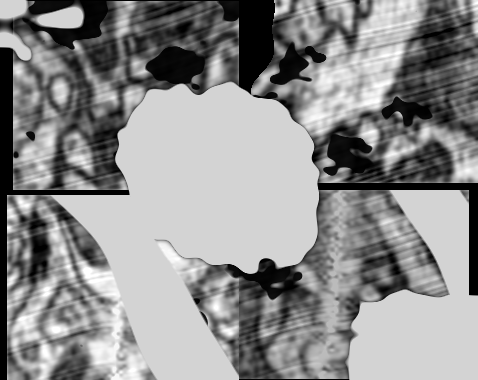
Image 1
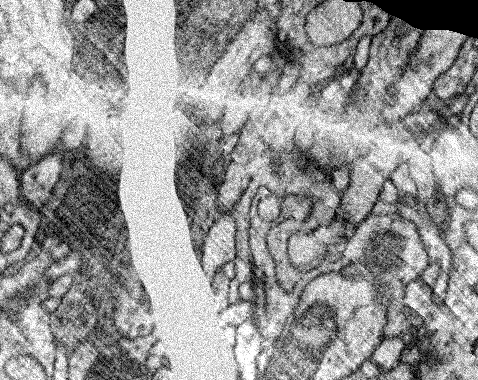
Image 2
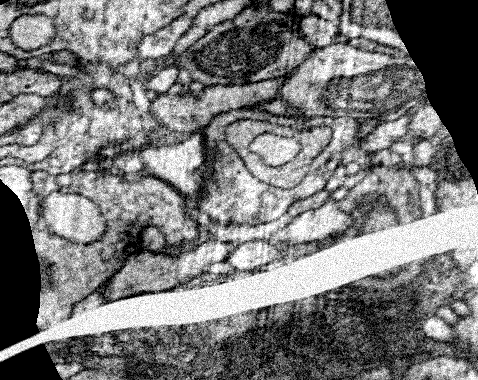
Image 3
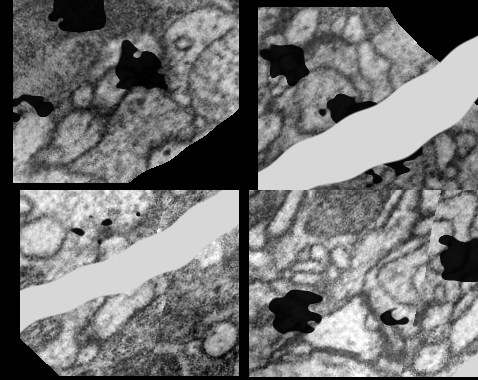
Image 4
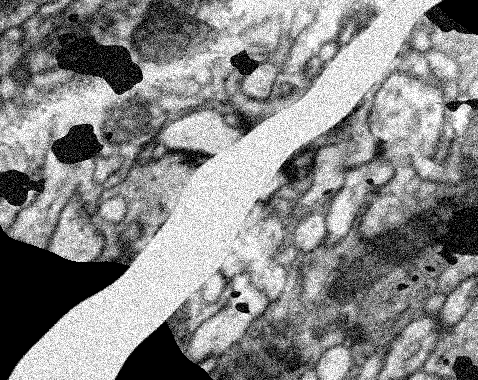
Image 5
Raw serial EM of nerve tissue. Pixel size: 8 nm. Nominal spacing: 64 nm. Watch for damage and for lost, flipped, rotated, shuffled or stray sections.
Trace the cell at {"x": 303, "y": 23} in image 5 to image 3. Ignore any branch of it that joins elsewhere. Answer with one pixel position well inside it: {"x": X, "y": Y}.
{"x": 353, "y": 154}

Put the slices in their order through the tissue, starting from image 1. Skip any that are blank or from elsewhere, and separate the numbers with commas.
1, 2, 3, 4, 5

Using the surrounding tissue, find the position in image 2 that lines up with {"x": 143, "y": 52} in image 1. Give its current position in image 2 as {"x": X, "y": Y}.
{"x": 75, "y": 295}

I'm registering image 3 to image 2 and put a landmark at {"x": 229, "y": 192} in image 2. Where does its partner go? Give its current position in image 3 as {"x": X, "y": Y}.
{"x": 284, "y": 244}

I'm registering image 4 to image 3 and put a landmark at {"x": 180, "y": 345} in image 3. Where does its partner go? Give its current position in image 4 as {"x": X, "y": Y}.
{"x": 181, "y": 279}

